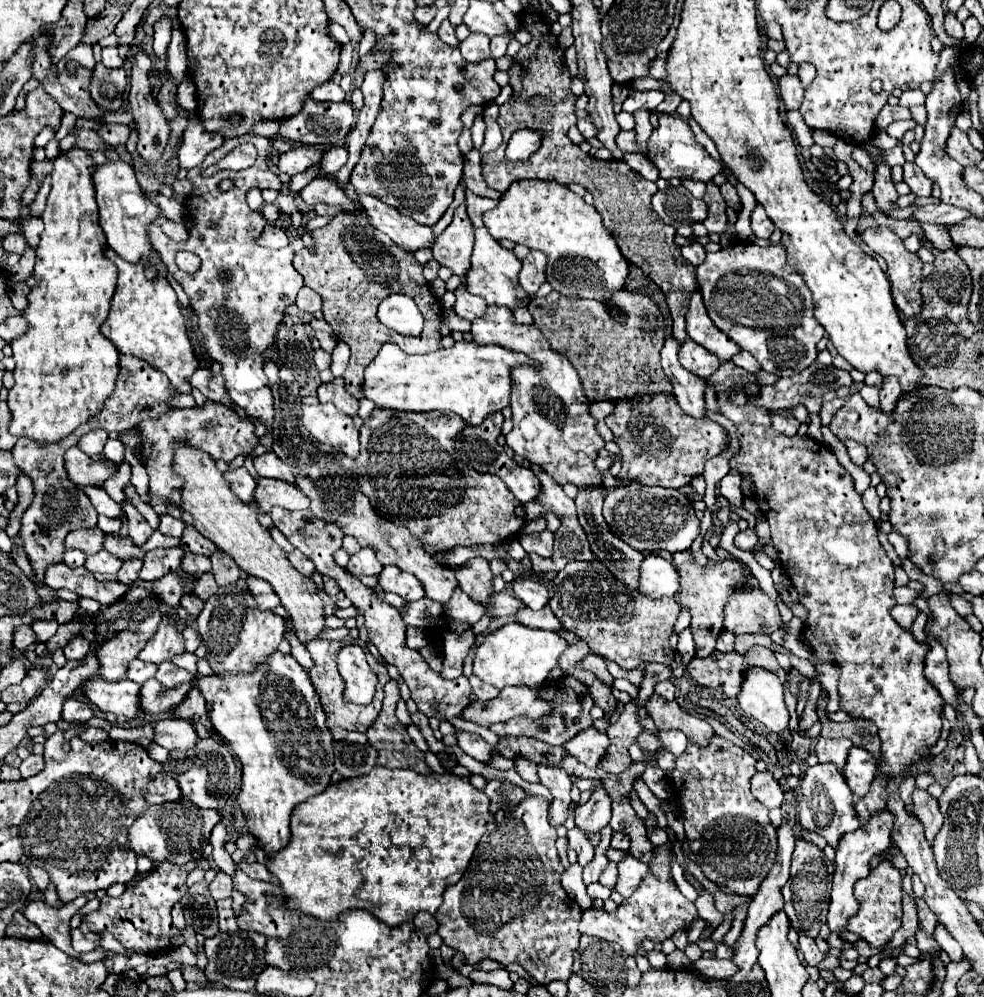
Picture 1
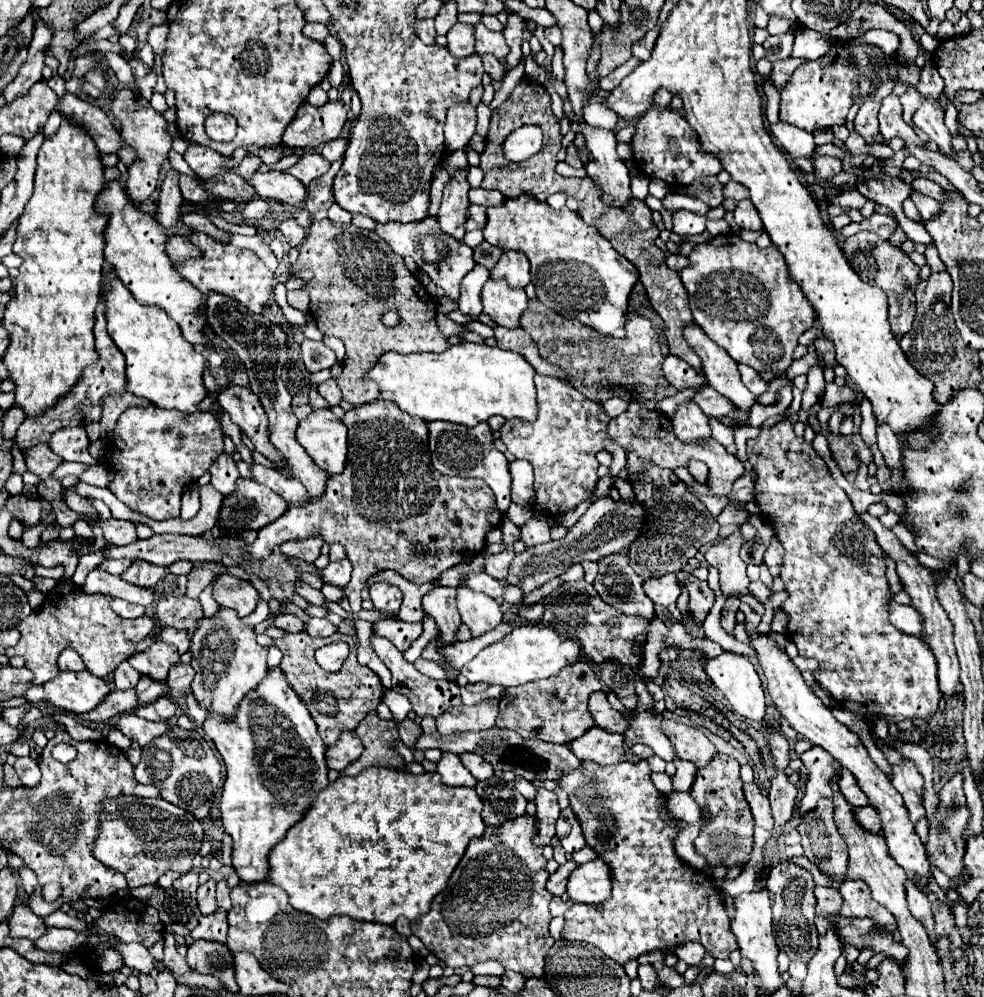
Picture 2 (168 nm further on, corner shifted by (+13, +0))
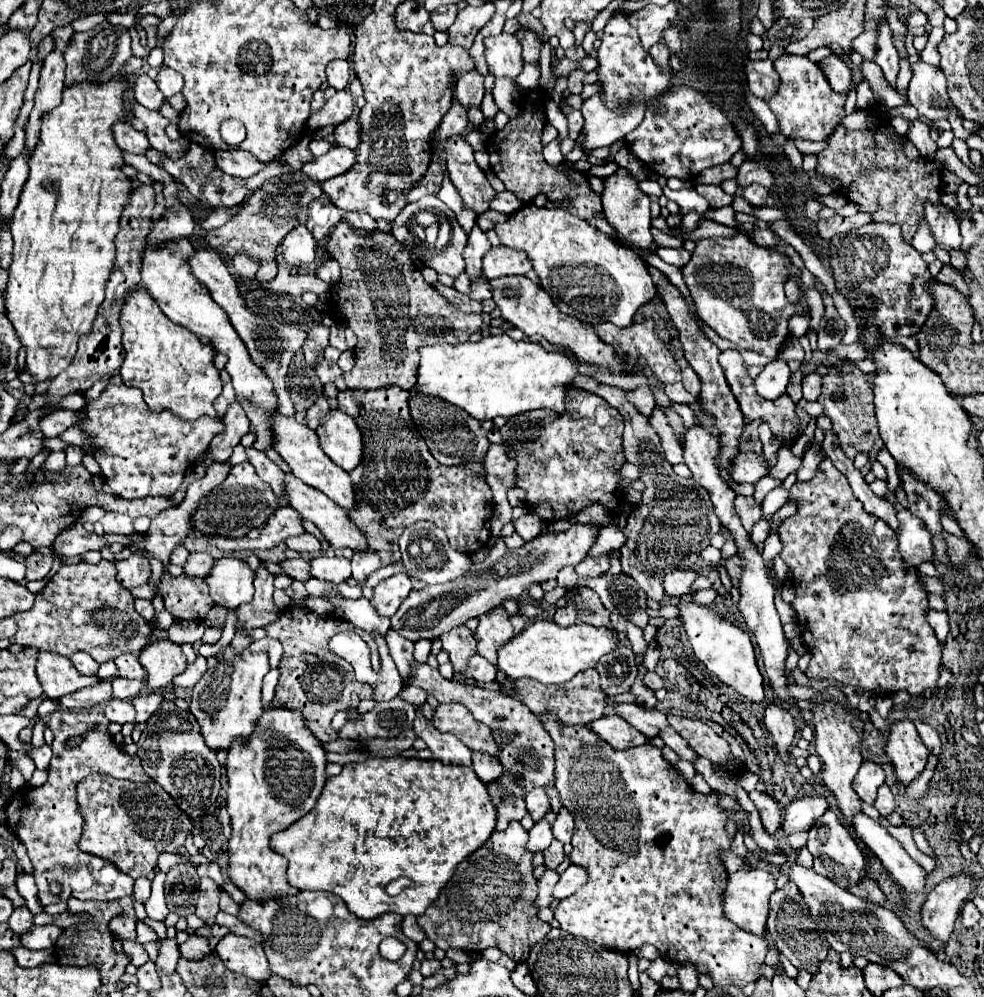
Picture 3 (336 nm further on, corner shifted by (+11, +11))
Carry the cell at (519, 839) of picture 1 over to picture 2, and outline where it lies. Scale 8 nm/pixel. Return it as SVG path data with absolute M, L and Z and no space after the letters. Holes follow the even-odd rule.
M528 814L520 816L520 818L514 818L514 820L508 820L504 826L498 826L498 828L488 828L486 834L482 838L474 838L464 854L464 858L460 860L460 864L456 866L446 890L442 894L438 894L434 898L434 902L430 904L430 912L426 916L420 918L420 922L414 922L412 924L412 934L416 938L422 940L422 944L436 956L440 958L440 962L444 962L446 966L452 966L452 968L462 968L462 966L474 966L476 962L486 962L486 960L496 960L500 962L504 968L510 968L510 970L516 970L520 972L524 978L540 978L544 976L544 958L548 954L548 950L552 948L554 944L554 938L550 936L548 932L548 922L550 922L550 910L548 910L548 904L552 900L552 896L548 894L546 890L546 880L548 880L548 872L546 872L546 858L542 856L542 848L538 846L532 846L532 838L534 838L534 818L530 818Z

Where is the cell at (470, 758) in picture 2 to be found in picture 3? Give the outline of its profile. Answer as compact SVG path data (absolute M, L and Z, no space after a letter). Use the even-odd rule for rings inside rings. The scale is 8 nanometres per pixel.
M474 751L474 753L472 753L472 761L474 761L474 765L472 765L474 773L476 773L484 783L494 781L494 779L498 779L498 777L502 775L502 763L500 763L496 757L488 755L488 753Z

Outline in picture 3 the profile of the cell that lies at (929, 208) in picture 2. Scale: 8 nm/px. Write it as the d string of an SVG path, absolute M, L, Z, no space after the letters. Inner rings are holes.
M926 203L924 217L930 225L930 231L936 239L936 243L942 249L960 249L962 235L958 227L958 219L954 215L954 209L944 203Z

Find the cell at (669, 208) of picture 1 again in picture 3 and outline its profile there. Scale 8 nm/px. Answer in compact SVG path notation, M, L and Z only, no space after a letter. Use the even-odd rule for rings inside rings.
M696 185L696 191L708 199L710 207L712 209L720 209L724 205L732 205L732 195L726 195L720 187L714 187L714 185Z

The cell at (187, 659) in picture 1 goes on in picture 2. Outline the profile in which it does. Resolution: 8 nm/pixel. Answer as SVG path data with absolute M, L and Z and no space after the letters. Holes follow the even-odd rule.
M176 664L172 666L170 674L168 674L168 688L176 688L176 690L190 690L190 684L194 680L194 668L190 664Z

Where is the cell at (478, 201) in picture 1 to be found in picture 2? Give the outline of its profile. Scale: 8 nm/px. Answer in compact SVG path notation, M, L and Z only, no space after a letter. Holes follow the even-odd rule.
M470 206L470 218L466 222L466 230L476 230L486 226L486 208L482 206Z

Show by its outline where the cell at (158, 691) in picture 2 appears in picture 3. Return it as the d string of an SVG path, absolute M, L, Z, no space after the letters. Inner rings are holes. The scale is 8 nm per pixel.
M122 677L112 679L112 691L116 699L134 699L142 693L142 689L144 689L144 679L132 679L132 681Z

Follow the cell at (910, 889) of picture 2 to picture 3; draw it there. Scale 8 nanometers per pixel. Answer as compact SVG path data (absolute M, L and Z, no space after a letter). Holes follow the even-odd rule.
M860 813L854 817L854 827L860 839L884 863L884 867L906 893L918 893L926 887L926 871L902 849L902 845L880 823Z

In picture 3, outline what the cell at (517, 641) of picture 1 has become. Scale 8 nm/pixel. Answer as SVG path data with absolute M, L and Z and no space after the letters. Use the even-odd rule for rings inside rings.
M540 619L528 625L524 631L506 641L496 653L496 667L504 671L512 681L520 677L532 677L540 683L566 683L576 673L594 667L598 659L616 647L616 635L606 627L592 625L570 625L556 627L550 619Z

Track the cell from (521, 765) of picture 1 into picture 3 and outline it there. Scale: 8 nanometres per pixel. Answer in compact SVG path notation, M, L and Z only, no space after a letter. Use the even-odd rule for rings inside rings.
M534 787L534 791L528 791L528 793L526 793L526 803L528 803L528 813L532 815L534 821L542 819L544 813L550 809L548 797L546 797L546 793L542 791L542 787Z

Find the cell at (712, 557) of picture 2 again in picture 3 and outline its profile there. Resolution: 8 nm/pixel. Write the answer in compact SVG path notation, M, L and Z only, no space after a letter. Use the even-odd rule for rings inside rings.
M738 495L736 499L734 499L734 507L736 507L736 511L738 511L738 517L742 519L742 525L750 531L752 529L752 525L758 521L758 519L762 519L762 507L754 501L754 497L742 497L742 495Z

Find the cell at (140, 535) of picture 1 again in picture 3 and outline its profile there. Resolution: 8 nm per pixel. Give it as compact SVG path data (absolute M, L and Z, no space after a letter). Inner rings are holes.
M108 511L102 517L102 527L106 533L116 533L116 535L130 535L134 533L132 519L128 515L118 515L116 511Z

